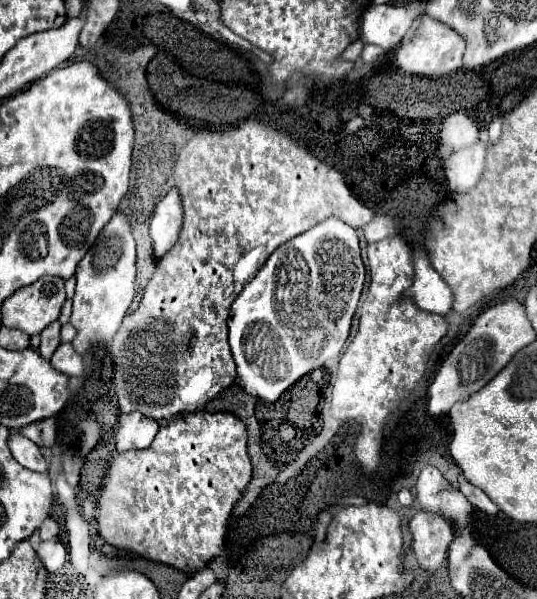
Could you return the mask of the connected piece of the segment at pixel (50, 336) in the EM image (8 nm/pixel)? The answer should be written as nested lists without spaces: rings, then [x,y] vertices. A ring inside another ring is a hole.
[[[58,321],[50,323],[50,325],[40,333],[42,341],[40,341],[40,349],[38,349],[38,351],[40,351],[40,355],[42,355],[46,361],[52,357],[52,353],[54,353],[56,347],[60,345],[58,335],[60,335],[60,323],[58,323]]]

